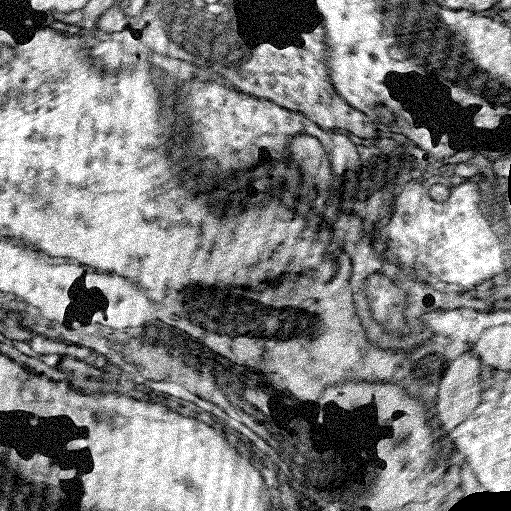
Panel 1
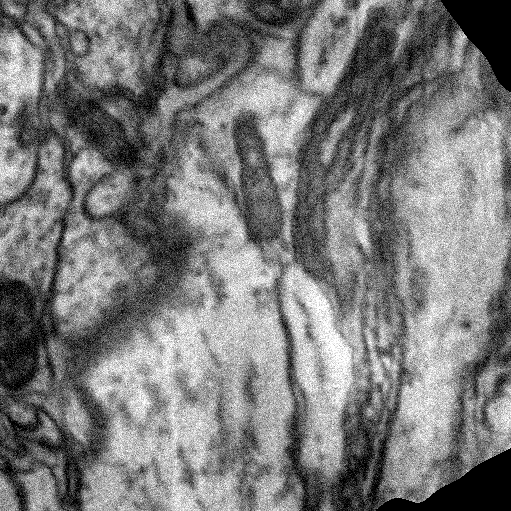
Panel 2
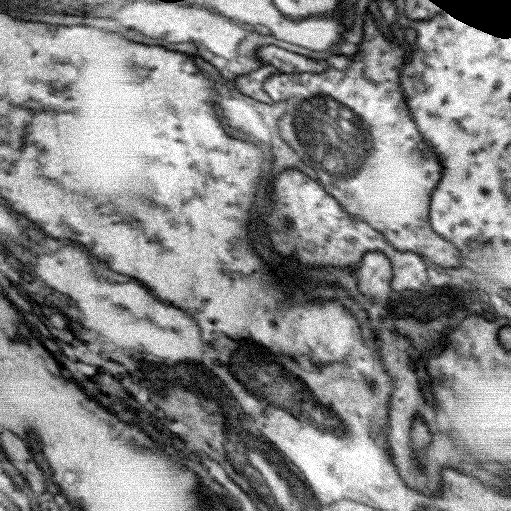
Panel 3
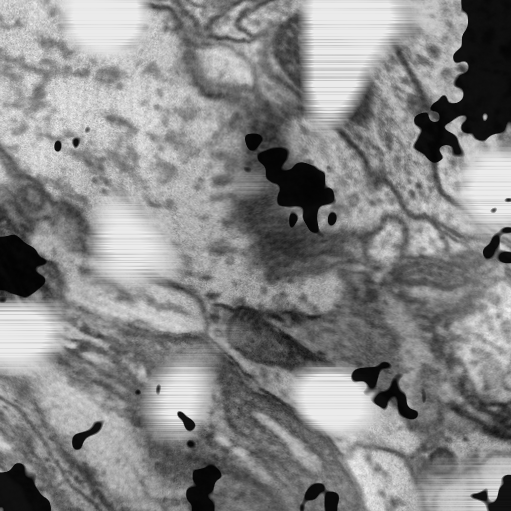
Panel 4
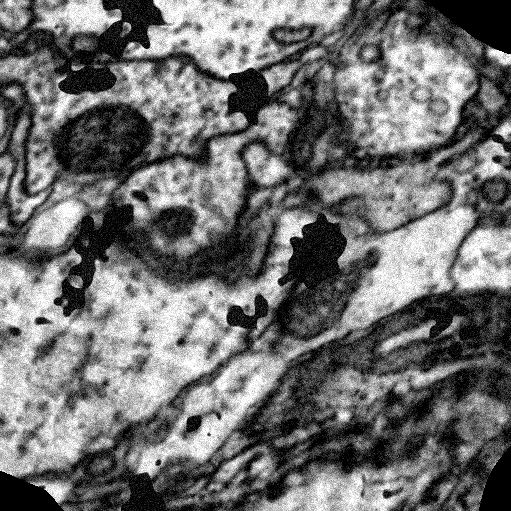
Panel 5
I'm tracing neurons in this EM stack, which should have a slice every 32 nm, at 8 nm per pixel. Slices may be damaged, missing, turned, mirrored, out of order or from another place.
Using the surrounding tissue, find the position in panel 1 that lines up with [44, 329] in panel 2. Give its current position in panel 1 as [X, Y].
[199, 67]

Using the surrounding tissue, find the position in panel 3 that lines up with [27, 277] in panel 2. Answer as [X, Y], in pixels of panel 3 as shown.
[355, 186]

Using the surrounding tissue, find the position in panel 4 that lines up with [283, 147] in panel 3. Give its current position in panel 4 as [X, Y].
[275, 87]

